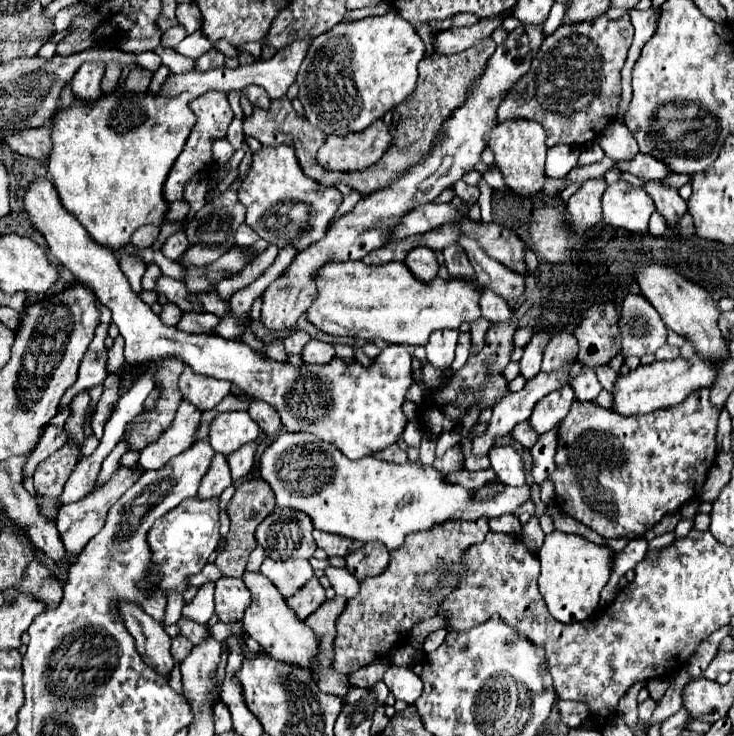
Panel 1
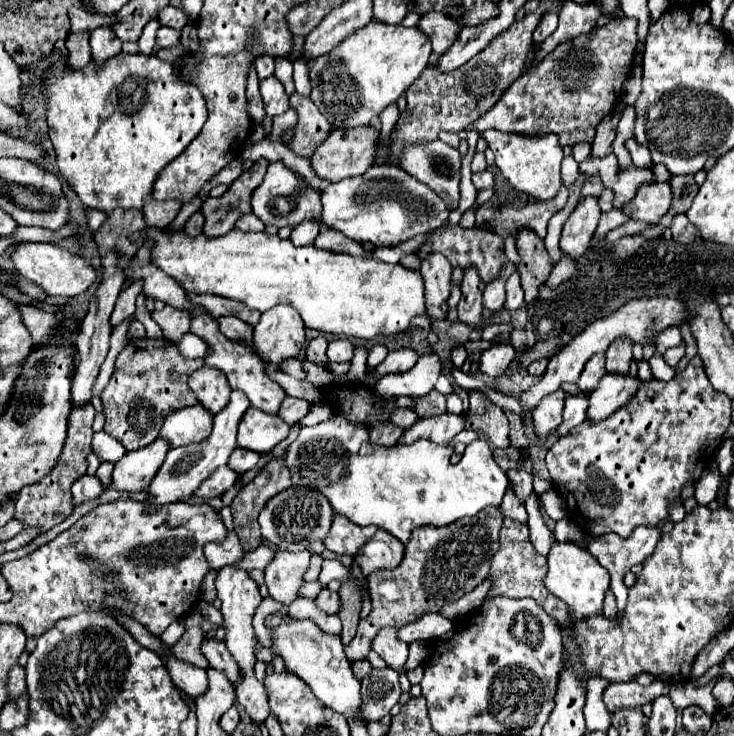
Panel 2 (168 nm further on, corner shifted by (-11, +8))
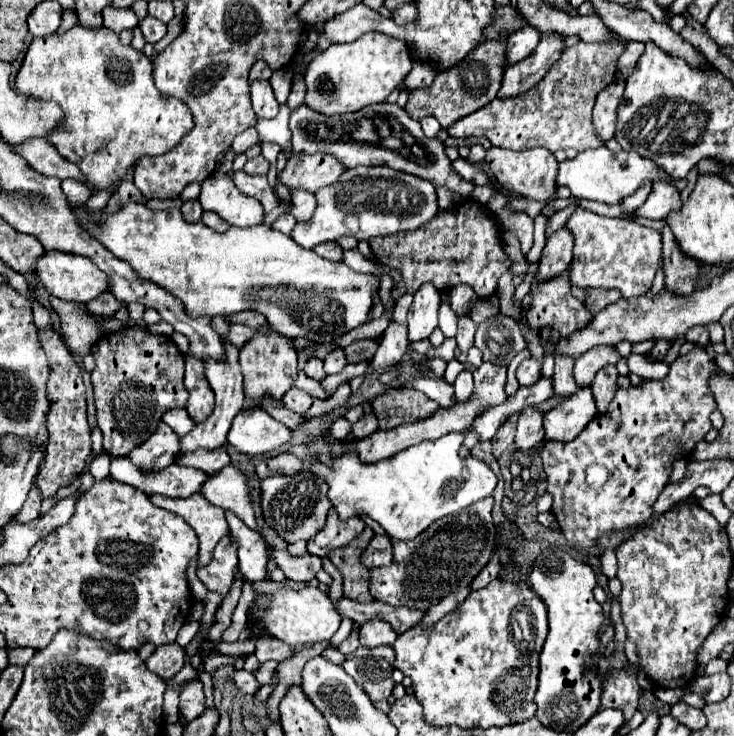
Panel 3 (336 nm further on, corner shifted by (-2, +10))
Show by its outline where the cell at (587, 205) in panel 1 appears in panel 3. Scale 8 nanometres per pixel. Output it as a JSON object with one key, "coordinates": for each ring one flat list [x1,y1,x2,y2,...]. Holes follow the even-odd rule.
{"coordinates":[[567,226,553,232,547,238,545,250,539,260,539,280,549,280,565,272,567,266,571,264,571,248,573,248,573,240,571,234,567,232]]}

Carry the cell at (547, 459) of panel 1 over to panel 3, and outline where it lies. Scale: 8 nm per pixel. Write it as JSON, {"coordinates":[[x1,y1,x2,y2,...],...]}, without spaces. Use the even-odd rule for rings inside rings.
{"coordinates":[[555,356,555,374,553,374,553,392,557,396,573,396,577,384,573,380,573,360]]}

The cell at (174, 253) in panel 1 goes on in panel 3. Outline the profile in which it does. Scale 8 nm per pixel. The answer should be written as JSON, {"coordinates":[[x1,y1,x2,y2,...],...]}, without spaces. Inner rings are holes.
{"coordinates":[[189,200,181,206,181,214,183,214,183,220,189,220,189,222,199,222,201,220,201,214,203,214,203,208,197,200]]}

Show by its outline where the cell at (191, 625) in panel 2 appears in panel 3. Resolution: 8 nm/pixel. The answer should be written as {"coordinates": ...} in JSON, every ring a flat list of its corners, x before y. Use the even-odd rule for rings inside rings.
{"coordinates":[[163,644,163,648,157,648,155,654,147,660,147,668,161,676,163,680,173,678,185,664,185,650,175,644]]}

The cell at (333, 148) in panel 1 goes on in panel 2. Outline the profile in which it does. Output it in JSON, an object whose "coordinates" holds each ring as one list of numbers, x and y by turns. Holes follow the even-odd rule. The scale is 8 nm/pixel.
{"coordinates":[[372,126,364,128,350,128,350,130,332,130,328,138,314,150,310,156,310,166,318,178,328,182,340,182,344,178,360,176,368,166,374,164,374,150,376,150,378,130]]}

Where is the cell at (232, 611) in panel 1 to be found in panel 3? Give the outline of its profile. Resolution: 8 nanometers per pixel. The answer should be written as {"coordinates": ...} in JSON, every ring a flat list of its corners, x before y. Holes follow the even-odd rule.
{"coordinates":[[223,538,219,546,215,546,215,556,211,564,197,570,197,576,207,586,207,590,217,592,219,596,225,598,235,582,237,568,239,568,237,546,233,544,231,538]]}

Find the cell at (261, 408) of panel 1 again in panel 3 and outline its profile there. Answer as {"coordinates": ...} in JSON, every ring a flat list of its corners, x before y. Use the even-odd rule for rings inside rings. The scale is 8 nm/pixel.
{"coordinates":[[291,388,287,396,283,396,283,406,293,410,295,414,305,414,307,408,311,406,311,396,299,388]]}

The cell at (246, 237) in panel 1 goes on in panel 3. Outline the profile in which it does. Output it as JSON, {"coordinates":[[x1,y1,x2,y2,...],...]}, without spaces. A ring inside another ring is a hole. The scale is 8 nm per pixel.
{"coordinates":[[203,212,203,218,201,218,203,224,207,224,209,228,213,228,215,232,225,232,229,228,229,224,217,214,217,212]]}

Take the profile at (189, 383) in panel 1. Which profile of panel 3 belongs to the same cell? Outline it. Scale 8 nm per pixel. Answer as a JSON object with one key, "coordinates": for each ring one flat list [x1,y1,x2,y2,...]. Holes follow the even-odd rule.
{"coordinates":[[185,356,185,388,189,392,187,412,193,418,193,422,207,420,213,412,215,394,211,392,211,386,203,376,203,360]]}

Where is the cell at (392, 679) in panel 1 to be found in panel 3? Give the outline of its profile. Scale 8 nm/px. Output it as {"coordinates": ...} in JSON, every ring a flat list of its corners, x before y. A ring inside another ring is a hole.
{"coordinates":[[371,620,361,626,359,640,361,640,361,646,365,646,365,648,393,646,397,640,397,632,391,628,391,624,383,622,383,620]]}

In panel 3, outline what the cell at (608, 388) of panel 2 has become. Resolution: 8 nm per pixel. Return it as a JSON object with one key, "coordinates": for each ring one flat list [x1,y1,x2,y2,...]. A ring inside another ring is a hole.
{"coordinates":[[579,388,573,396,545,414,545,440,573,440,575,436,579,436,579,432,583,432,593,416,595,398,591,396,591,388]]}

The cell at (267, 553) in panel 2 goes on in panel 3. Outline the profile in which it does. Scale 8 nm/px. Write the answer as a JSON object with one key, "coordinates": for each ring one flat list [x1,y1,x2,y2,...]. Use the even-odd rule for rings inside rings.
{"coordinates":[[269,550,267,560,275,562,285,576,295,582,309,582,321,570,321,558,313,554,291,556,287,550]]}

